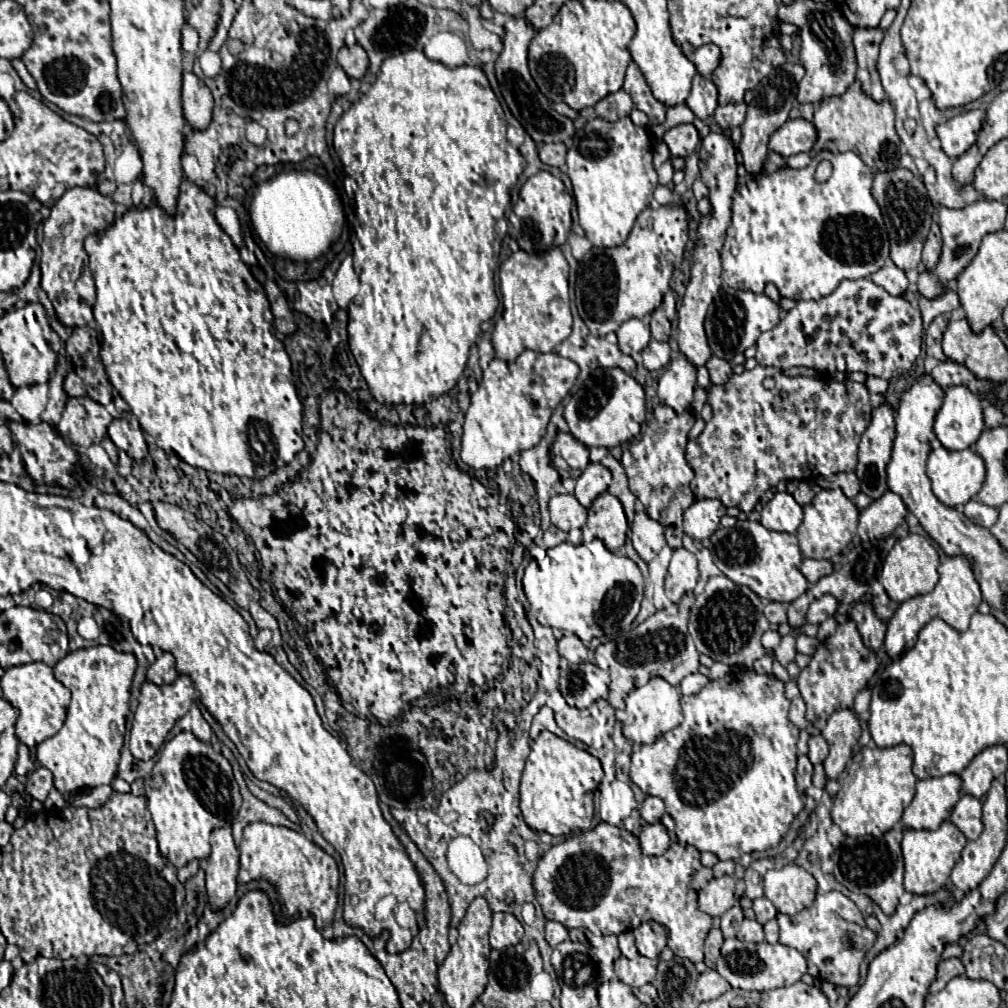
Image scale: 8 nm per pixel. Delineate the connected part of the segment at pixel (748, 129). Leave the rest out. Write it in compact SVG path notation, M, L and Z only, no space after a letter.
M786 62L784 66L776 68L772 74L768 74L756 88L754 100L752 104L748 104L748 112L746 112L746 120L740 126L742 130L742 138L738 144L738 150L742 154L744 160L744 168L748 174L760 174L766 166L768 160L768 140L770 136L788 120L788 114L796 102L796 88L798 88L798 80L802 80L804 76L804 68L800 64L792 64Z

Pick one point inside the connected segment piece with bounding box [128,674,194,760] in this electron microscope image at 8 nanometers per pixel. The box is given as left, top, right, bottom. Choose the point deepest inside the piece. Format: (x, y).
(159, 707)

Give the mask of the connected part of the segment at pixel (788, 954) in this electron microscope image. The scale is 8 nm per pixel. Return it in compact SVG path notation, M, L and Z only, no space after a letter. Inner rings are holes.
M728 938L722 946L722 956L716 962L716 970L732 988L766 992L796 984L808 972L808 962L798 950L782 944L768 944L768 942L748 944L736 938Z

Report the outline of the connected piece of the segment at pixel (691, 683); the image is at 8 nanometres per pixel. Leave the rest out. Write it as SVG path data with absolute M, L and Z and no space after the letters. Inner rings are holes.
M700 673L690 674L682 681L681 692L683 695L698 693L709 681L708 677Z

